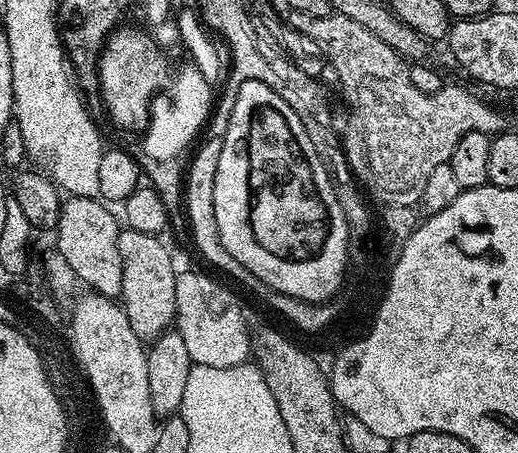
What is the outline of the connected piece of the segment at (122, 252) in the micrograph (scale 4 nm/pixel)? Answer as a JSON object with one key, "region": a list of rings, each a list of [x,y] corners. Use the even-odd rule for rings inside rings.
{"region":[[[128,228],[122,229],[119,236],[119,260],[123,260],[123,288],[119,295],[119,305],[125,310],[135,335],[145,344],[152,343],[166,333],[174,325],[177,317],[175,284],[179,270],[177,266],[173,267],[173,258],[161,241],[158,235],[135,232]]]}

